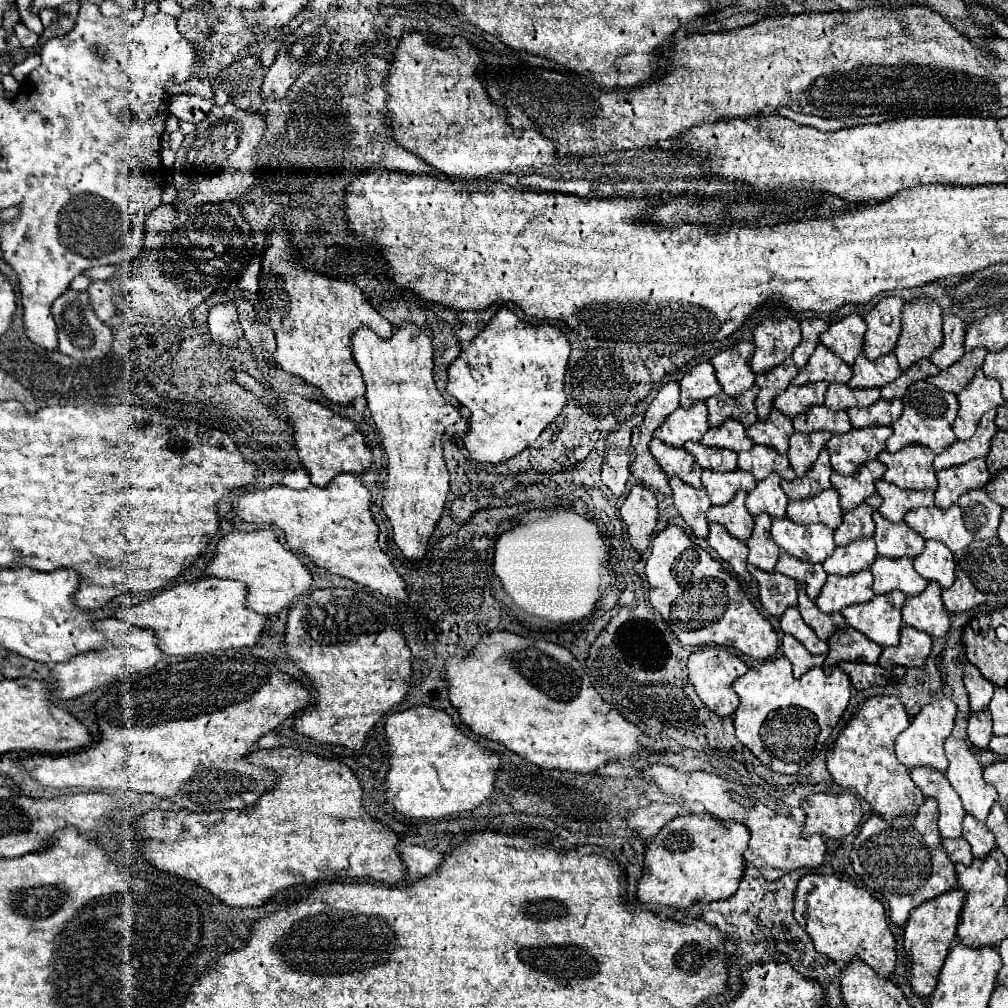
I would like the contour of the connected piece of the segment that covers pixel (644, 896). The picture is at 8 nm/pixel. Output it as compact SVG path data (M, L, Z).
M709 813L679 815L669 821L645 847L643 877L637 885L637 897L643 903L659 903L685 909L697 901L713 903L729 899L743 875L743 851L749 831L741 823L721 821Z

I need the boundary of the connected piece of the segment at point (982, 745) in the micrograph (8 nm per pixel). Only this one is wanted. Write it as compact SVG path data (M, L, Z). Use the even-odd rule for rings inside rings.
M989 711L971 713L971 717L969 717L969 727L967 727L967 735L969 735L969 741L973 743L975 749L987 751L989 741L991 741L991 737L993 737Z

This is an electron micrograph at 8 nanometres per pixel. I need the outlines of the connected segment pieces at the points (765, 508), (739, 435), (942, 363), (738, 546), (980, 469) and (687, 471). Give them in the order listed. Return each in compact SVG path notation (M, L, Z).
M777 473L769 475L767 479L759 481L753 491L747 493L747 509L753 517L761 513L769 513L769 517L785 517L787 511L787 495L781 489L781 477Z
M729 419L725 421L721 427L713 427L709 429L703 439L701 439L703 445L707 447L719 447L719 449L729 449L729 451L745 451L745 449L751 449L753 443L745 437L745 427L741 427L741 423Z
M945 317L943 319L943 343L931 355L931 363L941 371L957 363L965 355L963 343L965 343L965 323L957 317Z
M711 523L709 529L709 545L711 549L727 563L731 563L731 567L735 569L735 573L749 583L751 581L751 573L747 571L747 545L735 537L729 537L729 533L723 529L723 525Z
M973 459L965 465L937 471L937 479L939 489L935 491L935 505L949 509L957 503L961 493L967 493L969 489L983 489L989 483L991 473L987 471L987 463L983 459Z
M651 439L649 451L655 457L657 465L667 473L667 477L681 477L687 485L693 485L695 489L701 487L701 467L695 463L693 455L689 455L685 449L669 447L657 439Z

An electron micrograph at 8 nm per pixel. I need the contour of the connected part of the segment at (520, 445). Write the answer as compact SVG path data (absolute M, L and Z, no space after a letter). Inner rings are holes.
M501 307L487 327L469 343L465 351L449 365L449 381L447 391L471 411L469 429L465 433L465 447L469 455L487 465L503 463L525 447L529 447L541 431L561 413L565 407L565 391L563 391L563 377L569 359L569 341L555 325L531 325L519 319L511 309Z

